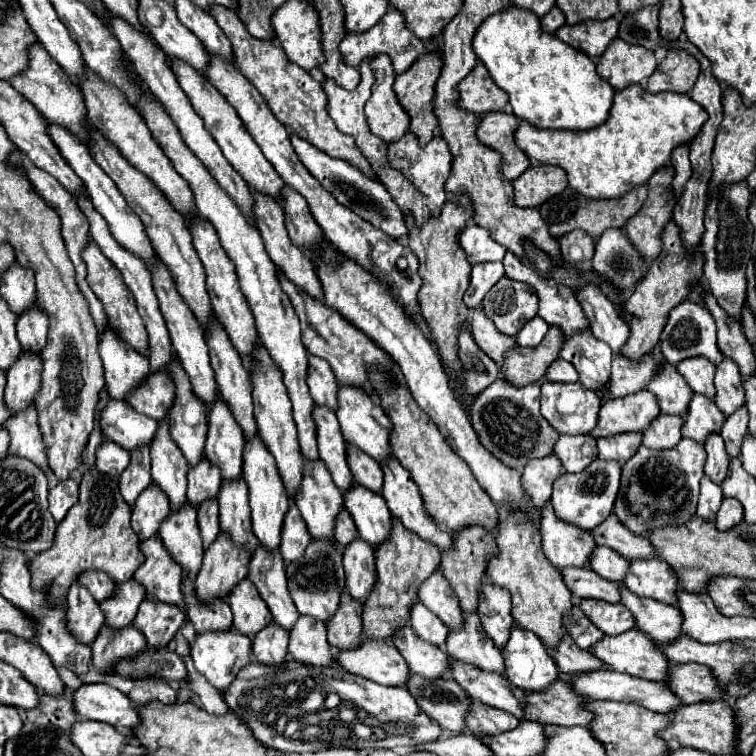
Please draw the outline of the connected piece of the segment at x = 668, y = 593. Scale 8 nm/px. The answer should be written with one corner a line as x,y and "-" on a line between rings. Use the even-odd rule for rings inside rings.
665,560
631,562
631,570
629,570
629,578
625,578
625,586
637,596
649,596
653,600
673,606
677,604
679,578

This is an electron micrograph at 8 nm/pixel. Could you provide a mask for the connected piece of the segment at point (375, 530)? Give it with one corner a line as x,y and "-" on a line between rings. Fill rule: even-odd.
351,486
351,490
345,492
345,508
351,514
359,536
373,548
389,540
393,522
381,494
373,494
363,486

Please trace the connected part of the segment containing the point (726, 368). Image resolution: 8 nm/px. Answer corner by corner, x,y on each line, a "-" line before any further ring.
727,358
725,362
721,362
721,366
717,366
715,388
717,388
715,404
725,416
731,416
741,406
745,406
743,378
741,378
741,374
739,374
733,360

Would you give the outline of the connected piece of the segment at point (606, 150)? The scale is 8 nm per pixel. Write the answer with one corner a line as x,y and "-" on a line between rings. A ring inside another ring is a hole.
637,84
615,94
609,122
601,130
565,134
563,130
539,130
521,122
515,132
515,144
541,164
561,166
569,176
571,188
579,194
595,200
615,200
643,186
653,172
667,166
671,152
677,146
691,144
705,122
705,110
687,94
649,94

